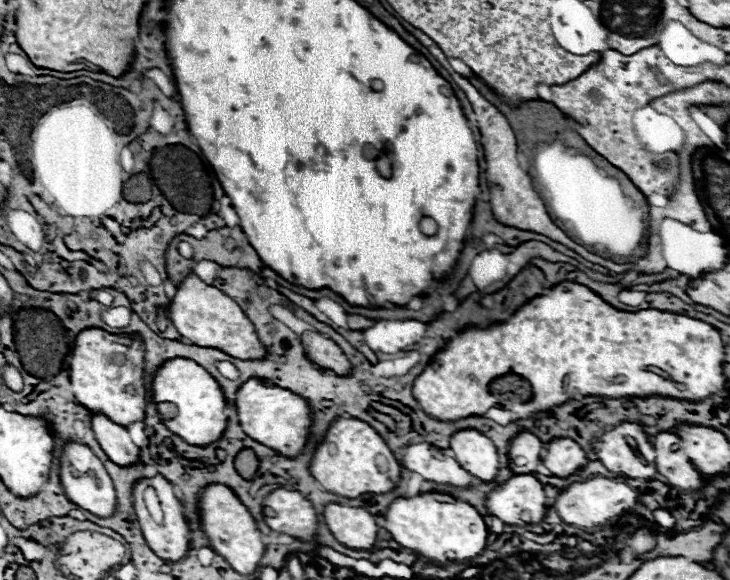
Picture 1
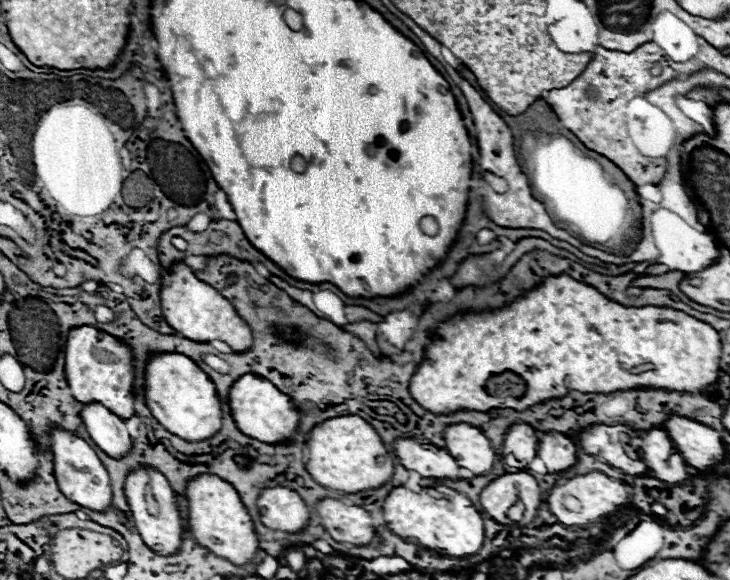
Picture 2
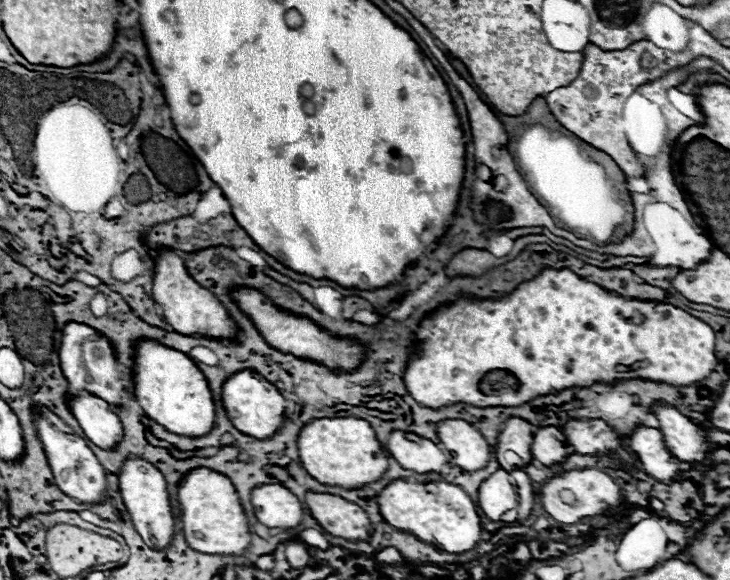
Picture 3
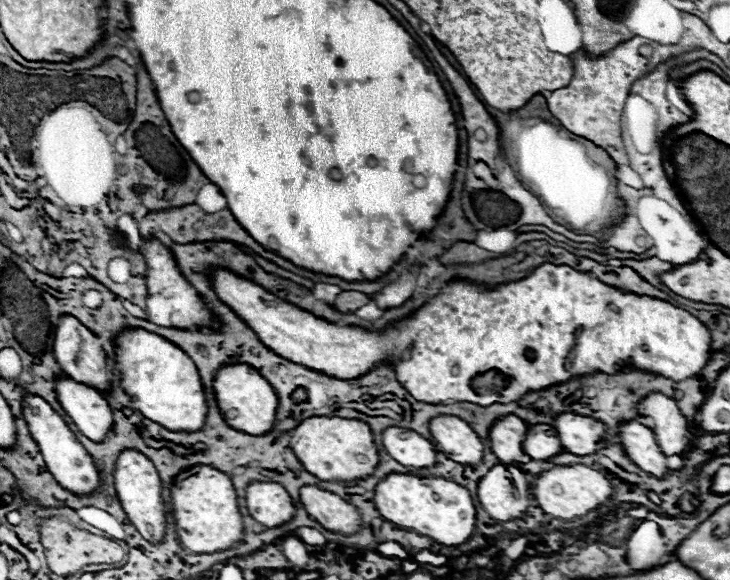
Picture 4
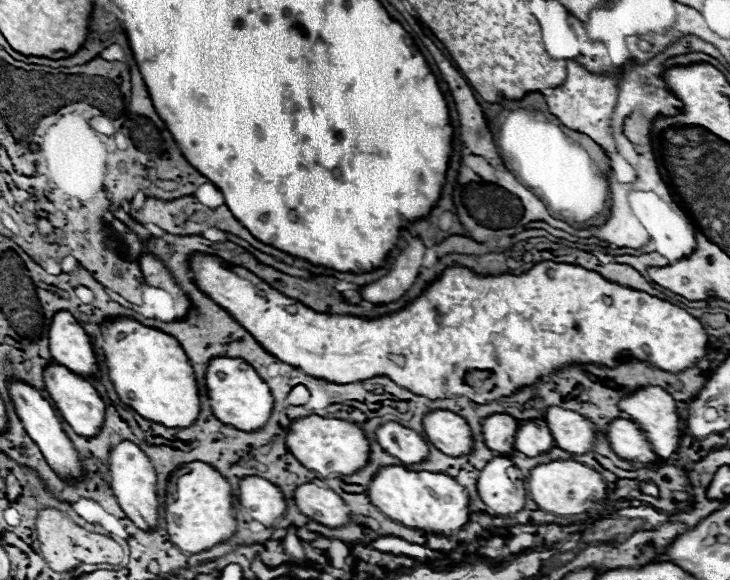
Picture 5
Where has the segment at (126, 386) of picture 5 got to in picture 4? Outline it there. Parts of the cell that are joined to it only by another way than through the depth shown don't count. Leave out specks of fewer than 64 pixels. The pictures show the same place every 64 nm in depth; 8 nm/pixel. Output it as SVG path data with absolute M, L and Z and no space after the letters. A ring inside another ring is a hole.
M126 330L120 338L118 368L124 392L148 420L172 432L198 432L204 428L208 418L206 392L198 368L178 346L146 330Z

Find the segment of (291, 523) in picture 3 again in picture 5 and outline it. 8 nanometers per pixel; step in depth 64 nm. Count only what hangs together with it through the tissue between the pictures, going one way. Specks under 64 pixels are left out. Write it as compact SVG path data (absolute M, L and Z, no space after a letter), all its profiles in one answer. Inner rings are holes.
M244 478L240 484L238 500L252 516L252 520L268 528L274 526L274 522L288 510L284 492L264 478Z

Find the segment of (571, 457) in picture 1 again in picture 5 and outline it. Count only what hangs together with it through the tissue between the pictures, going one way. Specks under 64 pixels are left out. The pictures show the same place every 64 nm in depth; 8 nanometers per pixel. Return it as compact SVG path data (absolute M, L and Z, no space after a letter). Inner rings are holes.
M528 420L520 422L520 430L516 432L516 450L534 458L544 454L556 446L556 440L544 420Z

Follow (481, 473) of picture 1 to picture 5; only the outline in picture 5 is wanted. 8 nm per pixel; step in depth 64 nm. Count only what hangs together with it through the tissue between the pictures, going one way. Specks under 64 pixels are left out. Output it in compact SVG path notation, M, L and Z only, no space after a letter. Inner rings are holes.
M448 410L430 412L424 418L424 430L428 442L452 458L470 456L474 450L472 430L468 422L458 414Z

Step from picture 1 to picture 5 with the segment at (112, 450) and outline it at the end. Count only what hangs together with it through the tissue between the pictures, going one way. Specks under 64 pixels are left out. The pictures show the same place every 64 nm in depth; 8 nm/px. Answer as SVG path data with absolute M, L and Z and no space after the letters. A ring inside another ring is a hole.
M54 364L54 366L46 368L44 382L46 382L46 390L48 390L50 398L54 400L56 408L60 410L62 418L74 428L74 432L84 434L88 438L92 438L100 432L100 428L106 420L106 404L102 402L100 394L92 388L92 384L88 380L72 374L68 368L64 368L60 364Z

